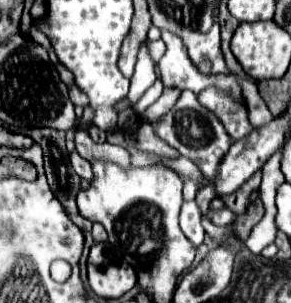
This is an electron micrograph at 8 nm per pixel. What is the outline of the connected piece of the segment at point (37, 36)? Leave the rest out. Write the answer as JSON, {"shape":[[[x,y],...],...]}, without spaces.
{"shape":[[[33,18],[33,20],[32,20],[30,37],[35,42],[37,42],[40,45],[42,45],[43,47],[45,47],[47,50],[49,49],[49,47],[50,47],[50,41],[44,35],[44,33],[42,33],[42,31],[40,31],[40,28],[38,27],[38,19],[34,19]]]}

